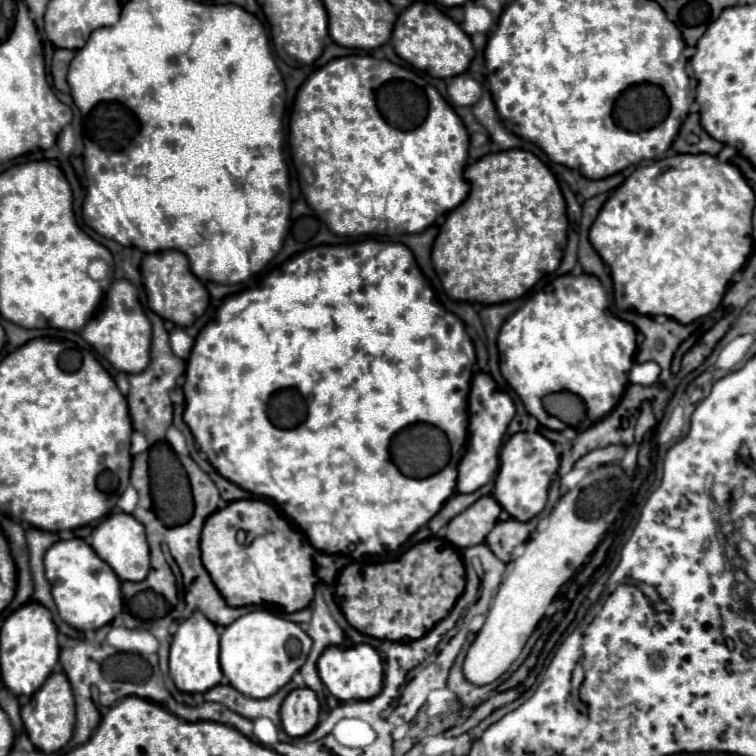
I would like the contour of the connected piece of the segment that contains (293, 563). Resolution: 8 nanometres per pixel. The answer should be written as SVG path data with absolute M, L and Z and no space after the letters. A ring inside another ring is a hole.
M260 499L232 501L224 509L214 511L202 529L202 563L214 585L230 607L274 603L294 613L310 605L314 597L314 561L310 543L298 533L270 503ZM238 531L246 533L246 541L238 543Z

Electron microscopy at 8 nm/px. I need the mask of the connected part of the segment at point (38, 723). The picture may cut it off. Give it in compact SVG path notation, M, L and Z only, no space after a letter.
M52 673L46 679L42 689L38 689L38 693L32 695L30 703L22 707L22 721L30 741L42 753L54 753L70 741L76 717L74 717L74 695L64 673Z

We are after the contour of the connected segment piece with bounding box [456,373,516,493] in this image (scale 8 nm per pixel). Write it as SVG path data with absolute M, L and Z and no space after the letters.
M478 373L472 381L470 389L470 435L466 455L458 463L458 493L474 493L482 485L486 485L498 471L498 453L502 445L502 437L508 429L508 423L514 417L514 403L508 393L500 391L494 379L488 373Z

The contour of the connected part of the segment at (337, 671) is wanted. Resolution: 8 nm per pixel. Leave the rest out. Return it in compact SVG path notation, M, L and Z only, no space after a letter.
M366 643L354 645L350 649L330 647L318 659L318 673L326 689L340 701L370 699L382 691L382 659L378 651Z

